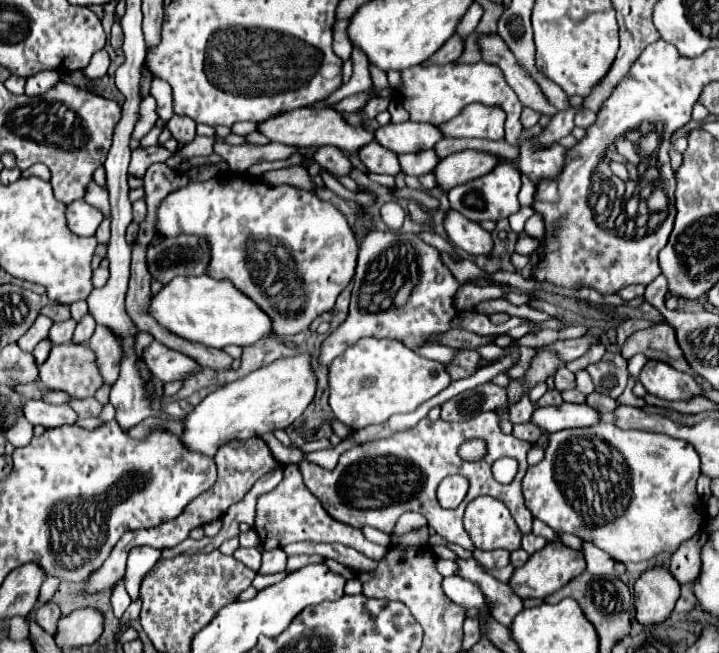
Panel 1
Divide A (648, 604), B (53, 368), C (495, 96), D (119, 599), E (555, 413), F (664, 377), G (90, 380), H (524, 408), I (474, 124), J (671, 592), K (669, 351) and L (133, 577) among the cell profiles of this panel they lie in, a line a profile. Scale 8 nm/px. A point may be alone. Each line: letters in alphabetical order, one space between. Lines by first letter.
A J
B G
C
D
E
F
H
I
K
L

